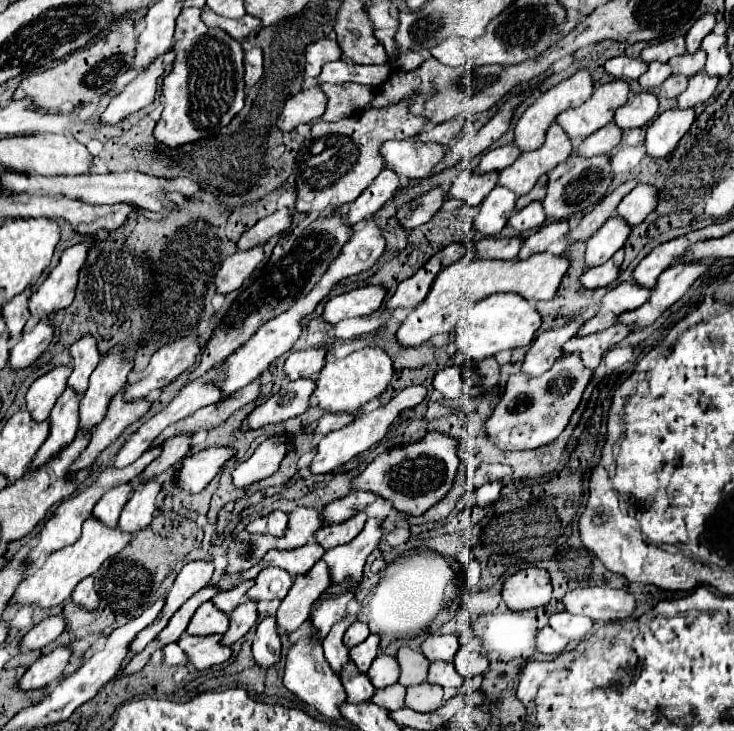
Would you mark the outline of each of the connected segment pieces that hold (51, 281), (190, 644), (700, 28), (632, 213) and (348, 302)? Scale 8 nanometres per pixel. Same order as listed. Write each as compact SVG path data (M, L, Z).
M76 244L64 250L58 266L50 272L50 276L40 284L38 290L32 292L28 300L28 308L32 316L40 320L50 320L50 316L58 310L68 308L74 302L78 272L86 260L90 244Z
M184 634L178 640L180 648L188 654L190 662L198 668L198 670L206 670L210 666L222 664L232 656L230 646L222 644L222 634L216 636L190 636Z
M704 14L700 20L696 20L696 24L686 34L686 52L700 50L700 42L704 40L704 36L708 36L712 32L714 24L716 24L714 14Z
M640 184L622 198L622 202L616 208L616 216L626 220L630 226L636 226L656 208L656 198L658 192L654 190L654 186Z
M382 286L354 288L350 292L330 298L324 306L322 320L328 324L338 324L344 318L372 314L374 310L380 308L384 296L386 296L386 290Z

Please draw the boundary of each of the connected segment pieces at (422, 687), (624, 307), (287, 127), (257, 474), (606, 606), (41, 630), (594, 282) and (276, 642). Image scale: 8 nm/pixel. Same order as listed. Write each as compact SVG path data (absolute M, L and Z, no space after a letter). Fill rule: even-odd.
M418 684L406 690L406 706L416 712L434 712L444 704L442 688L436 684Z
M634 280L620 282L614 290L610 290L602 298L602 308L596 312L596 316L592 316L578 330L578 336L592 334L592 332L598 332L598 330L604 330L604 328L612 326L622 312L636 310L638 306L642 306L650 298L652 290L654 288L642 288L640 284L634 284Z
M320 86L308 88L298 92L288 100L288 106L278 116L278 128L282 132L290 132L298 124L306 124L312 118L318 118L324 114L326 108L326 96L320 90Z
M274 436L264 440L248 460L244 460L234 468L232 472L234 486L246 490L248 486L260 482L262 478L272 476L278 470L288 450L290 450L290 444L286 442L284 436Z
M580 588L564 596L570 614L584 614L592 620L616 622L626 620L636 610L636 598L628 590L618 588Z
M62 614L50 616L42 622L38 622L22 640L20 640L20 650L40 650L46 644L54 642L62 632L64 632L66 620Z
M618 250L606 264L596 266L596 268L588 268L580 276L580 284L584 288L590 288L590 290L600 290L600 288L610 286L618 278L618 270L620 270L622 258L624 258L624 250Z
M274 616L258 622L252 652L254 652L256 664L264 670L276 666L282 660L282 644L280 644L280 636L278 636L278 630L276 630Z

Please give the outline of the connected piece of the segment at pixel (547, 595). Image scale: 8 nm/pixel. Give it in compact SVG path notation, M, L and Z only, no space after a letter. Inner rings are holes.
M524 568L504 582L502 598L512 612L546 606L552 600L550 574L542 568Z

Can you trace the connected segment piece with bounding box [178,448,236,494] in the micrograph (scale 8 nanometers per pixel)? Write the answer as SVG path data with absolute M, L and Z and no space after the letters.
M206 448L194 456L188 456L178 470L178 488L188 488L190 494L202 492L220 472L224 462L230 460L234 454L234 448Z

